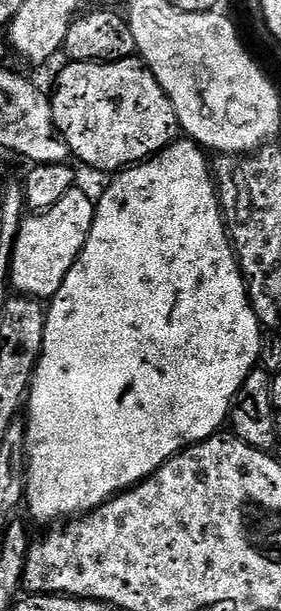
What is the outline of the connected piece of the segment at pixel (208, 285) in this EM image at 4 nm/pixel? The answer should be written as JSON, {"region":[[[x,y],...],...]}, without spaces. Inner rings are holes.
{"region":[[[178,139],[172,145],[162,149],[156,157],[150,157],[148,161],[143,161],[140,165],[131,165],[128,169],[120,170],[110,180],[114,181],[102,191],[101,198],[99,196],[96,198],[91,235],[83,247],[83,251],[78,255],[76,263],[71,267],[71,271],[67,271],[67,279],[63,283],[63,287],[59,287],[59,291],[48,302],[41,358],[37,360],[37,372],[33,374],[33,384],[30,385],[27,394],[27,428],[25,434],[27,435],[27,451],[29,452],[29,483],[25,486],[25,501],[27,502],[27,509],[29,505],[29,513],[33,517],[61,517],[64,513],[84,515],[96,509],[103,502],[108,501],[110,497],[122,491],[132,489],[140,481],[146,481],[156,469],[163,467],[163,463],[167,463],[176,453],[180,453],[182,449],[190,445],[198,445],[201,441],[206,441],[208,437],[214,436],[222,428],[220,425],[224,426],[228,422],[229,408],[232,407],[233,401],[237,397],[239,387],[247,379],[250,371],[258,368],[263,340],[263,327],[259,323],[259,319],[249,302],[249,288],[245,286],[245,277],[241,274],[241,264],[237,261],[236,251],[233,247],[233,242],[230,241],[229,231],[226,228],[221,201],[217,195],[217,182],[213,176],[211,161],[210,158],[207,159],[205,157],[208,157],[206,150],[202,149],[197,142],[188,139]]]}

